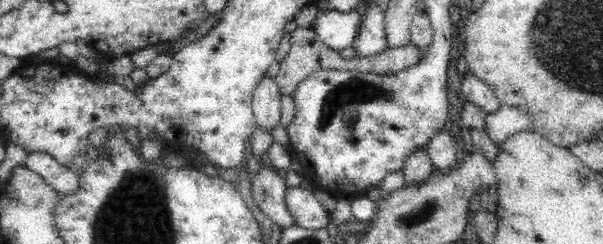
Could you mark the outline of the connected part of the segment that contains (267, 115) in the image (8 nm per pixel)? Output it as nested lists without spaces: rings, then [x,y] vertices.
[[[263,77],[253,93],[252,109],[256,128],[272,136],[274,129],[281,124],[281,94],[274,79]]]

